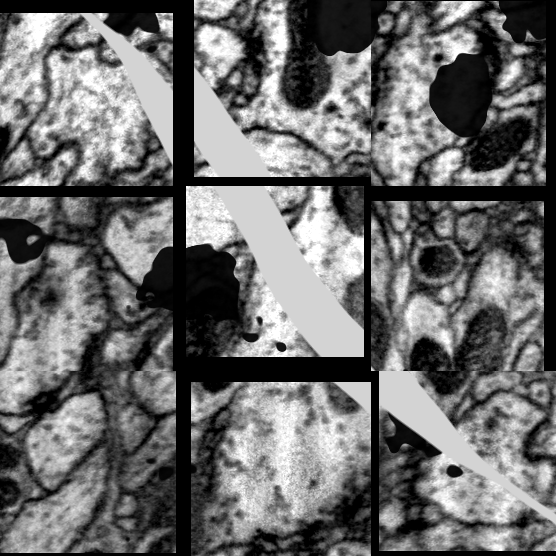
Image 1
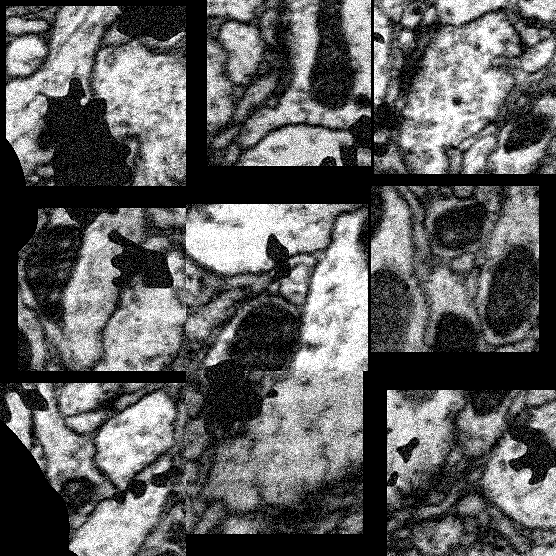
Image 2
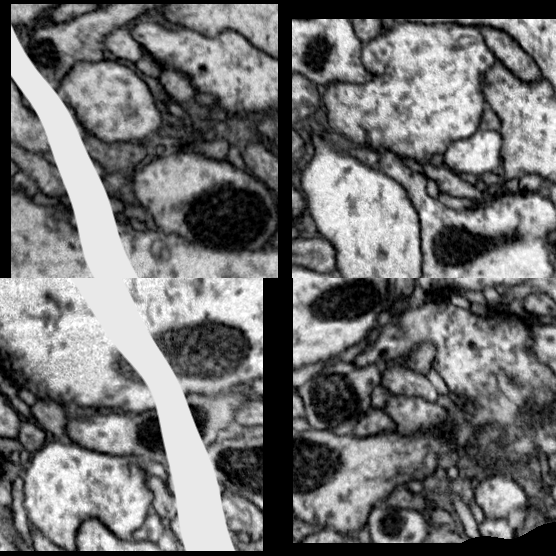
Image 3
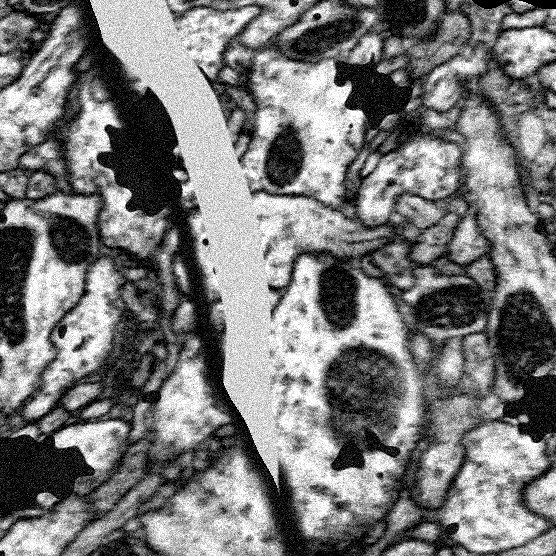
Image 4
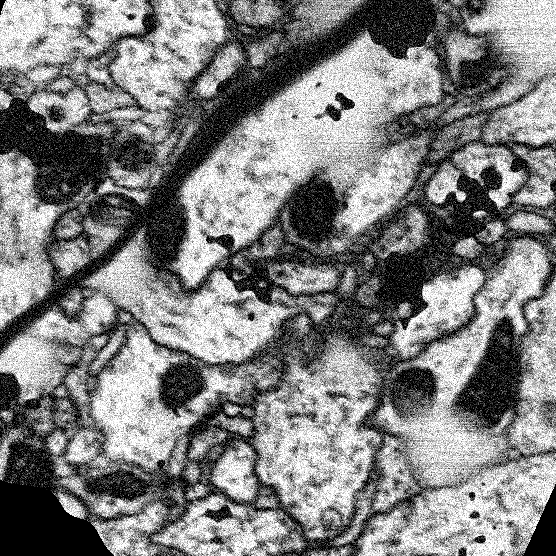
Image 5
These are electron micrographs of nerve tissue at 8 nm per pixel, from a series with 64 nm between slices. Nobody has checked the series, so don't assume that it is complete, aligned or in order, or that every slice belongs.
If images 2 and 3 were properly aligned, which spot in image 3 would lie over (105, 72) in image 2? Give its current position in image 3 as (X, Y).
(459, 36)

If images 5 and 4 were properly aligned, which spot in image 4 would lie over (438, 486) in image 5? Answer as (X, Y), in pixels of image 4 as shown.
(5, 171)

